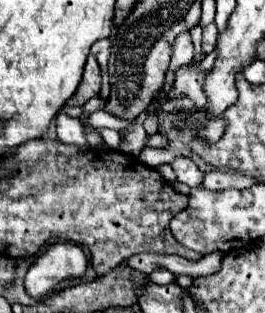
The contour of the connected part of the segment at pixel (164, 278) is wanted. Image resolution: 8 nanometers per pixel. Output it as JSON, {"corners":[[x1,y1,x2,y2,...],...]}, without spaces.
{"corners":[[160,268,155,269,148,277,158,285,165,285,176,281,176,276,173,273]]}

